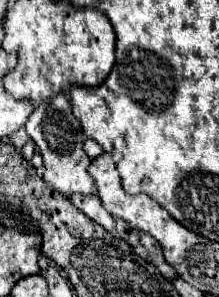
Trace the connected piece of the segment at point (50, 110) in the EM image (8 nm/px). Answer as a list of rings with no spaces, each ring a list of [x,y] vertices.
[[[56,94],[52,102],[40,102],[40,106],[34,108],[32,116],[26,122],[26,132],[28,136],[36,142],[38,150],[42,150],[44,158],[44,182],[50,184],[54,190],[58,190],[64,196],[70,194],[94,194],[94,180],[88,176],[88,166],[90,158],[84,152],[84,134],[80,130],[80,120],[72,114],[70,100],[64,94]]]

